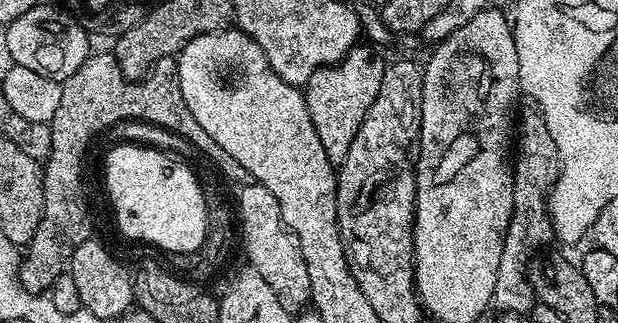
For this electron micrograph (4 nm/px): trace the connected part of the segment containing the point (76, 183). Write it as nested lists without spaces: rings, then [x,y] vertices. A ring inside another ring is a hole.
[[[94,51],[73,75],[61,82],[60,107],[56,109],[54,118],[48,122],[52,131],[52,151],[44,162],[42,171],[44,211],[40,219],[40,227],[36,227],[36,235],[32,235],[30,244],[25,246],[22,264],[18,266],[20,279],[24,283],[24,287],[31,293],[46,293],[52,282],[62,273],[67,272],[76,247],[80,247],[80,243],[91,240],[90,213],[86,210],[86,197],[82,194],[82,160],[86,157],[86,148],[89,147],[90,140],[97,133],[103,132],[102,134],[105,134],[111,126],[120,124],[122,121],[157,123],[186,137],[195,150],[198,148],[204,156],[211,157],[215,167],[228,180],[238,181],[239,186],[251,184],[250,173],[244,171],[244,167],[240,167],[240,163],[236,163],[236,159],[232,159],[232,155],[228,155],[228,151],[224,151],[224,147],[220,147],[220,143],[216,143],[212,139],[212,135],[208,135],[208,131],[204,131],[204,127],[200,127],[200,123],[196,123],[196,119],[192,119],[192,111],[188,111],[188,107],[184,103],[184,95],[178,86],[178,78],[172,72],[175,65],[174,57],[165,57],[158,61],[158,64],[154,66],[152,72],[145,79],[131,81],[120,71],[117,61],[114,60],[113,52],[98,53],[98,51]]]

